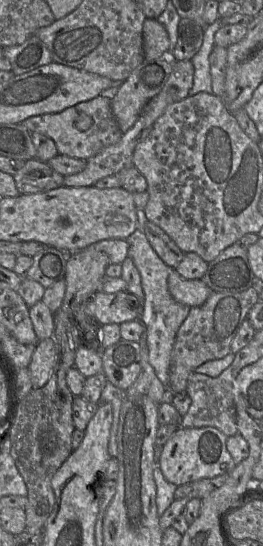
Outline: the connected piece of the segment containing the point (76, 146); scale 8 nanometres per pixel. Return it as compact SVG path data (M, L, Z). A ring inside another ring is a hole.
M101 95L89 101L80 102L72 107L68 107L59 113L29 117L21 122L21 124L30 133L38 132L52 138L56 143L59 154L84 160L95 156L105 147L116 144L123 135L113 115L111 100ZM81 114L89 115L93 119L92 126L86 131L80 131L75 126L76 119Z

